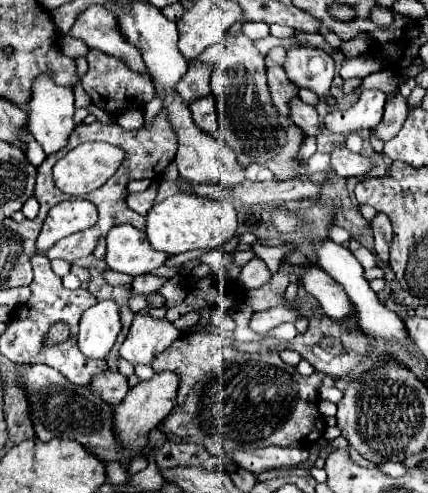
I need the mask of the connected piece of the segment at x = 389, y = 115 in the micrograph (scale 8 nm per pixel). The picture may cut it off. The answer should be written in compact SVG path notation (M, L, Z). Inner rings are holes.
M399 91L389 93L387 101L385 101L385 115L383 115L381 123L375 127L377 137L381 137L383 141L389 141L391 137L395 137L397 131L401 129L405 117L407 117L407 99Z

